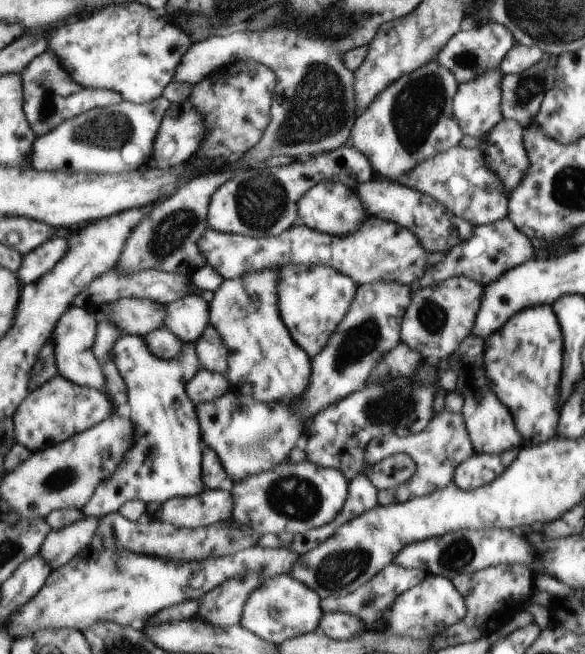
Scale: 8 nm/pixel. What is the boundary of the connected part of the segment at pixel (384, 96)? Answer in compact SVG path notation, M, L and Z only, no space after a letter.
M434 58L390 84L361 111L351 145L369 158L375 175L390 180L400 178L422 161L458 146L464 138L464 131L453 115L453 98L458 88L460 84L453 71Z

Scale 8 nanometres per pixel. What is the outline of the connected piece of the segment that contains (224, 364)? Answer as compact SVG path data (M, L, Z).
M208 325L198 341L195 341L199 362L202 369L218 374L226 374L228 366L228 348L214 326Z

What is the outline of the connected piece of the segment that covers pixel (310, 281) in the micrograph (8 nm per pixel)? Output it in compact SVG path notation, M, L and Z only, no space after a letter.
M287 264L280 270L278 308L280 316L294 342L303 347L309 357L318 357L329 344L341 321L353 306L360 286L344 272L328 265Z

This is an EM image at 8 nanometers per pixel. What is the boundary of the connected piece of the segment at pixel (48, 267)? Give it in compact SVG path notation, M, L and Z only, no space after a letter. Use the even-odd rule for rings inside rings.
M61 232L56 235L54 240L25 255L22 268L18 274L19 278L22 278L22 282L26 286L38 282L43 276L52 272L56 265L64 260L68 252L70 252L70 240L66 236L62 236Z

